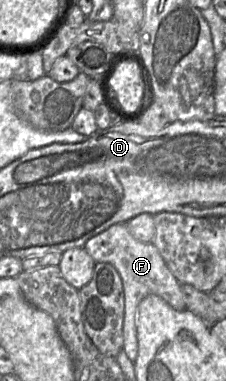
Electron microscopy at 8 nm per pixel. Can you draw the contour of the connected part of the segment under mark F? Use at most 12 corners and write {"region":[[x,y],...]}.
{"region":[[125,223],[83,248],[112,264],[124,289],[123,350],[138,355],[137,310],[154,294],[186,310],[181,284],[153,243]]}

